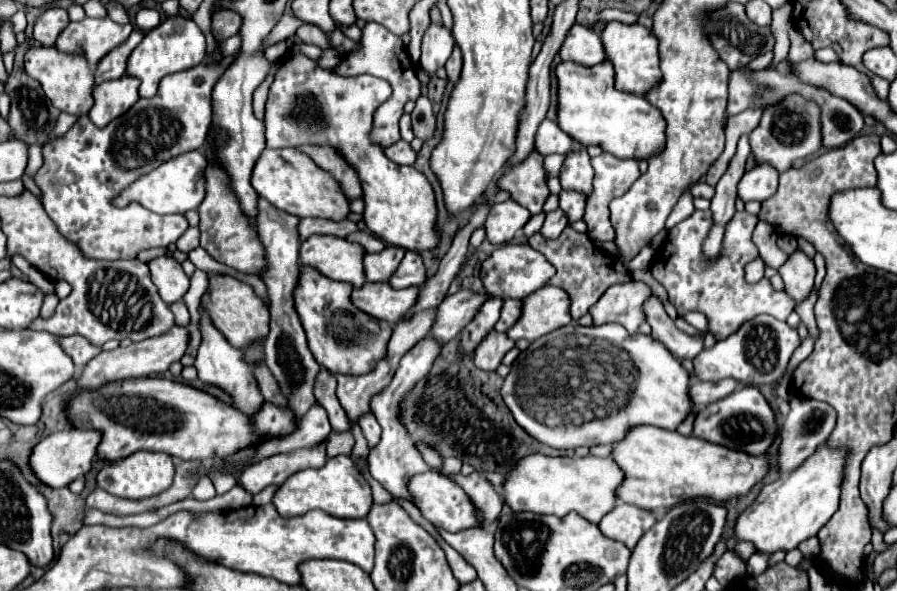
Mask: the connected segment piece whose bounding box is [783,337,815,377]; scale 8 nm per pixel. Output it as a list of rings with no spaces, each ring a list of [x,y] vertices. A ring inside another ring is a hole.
[[[807,337],[807,341],[803,341],[797,349],[795,349],[795,353],[791,355],[791,359],[789,359],[789,363],[787,363],[787,369],[785,369],[785,373],[783,373],[783,377],[789,373],[789,371],[793,371],[811,351],[813,351],[813,345],[815,345],[815,341],[811,339],[811,337]]]

